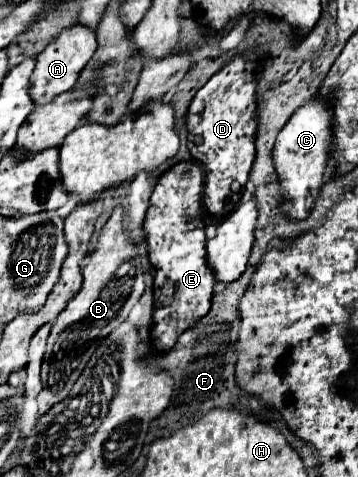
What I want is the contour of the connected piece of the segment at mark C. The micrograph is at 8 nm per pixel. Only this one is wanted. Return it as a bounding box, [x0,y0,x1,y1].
[274,93,334,219]

